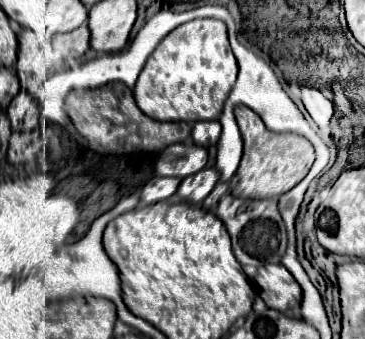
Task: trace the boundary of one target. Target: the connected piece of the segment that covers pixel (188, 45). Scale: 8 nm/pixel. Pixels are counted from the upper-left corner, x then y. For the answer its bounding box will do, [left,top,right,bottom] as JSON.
[135,19,237,123]

